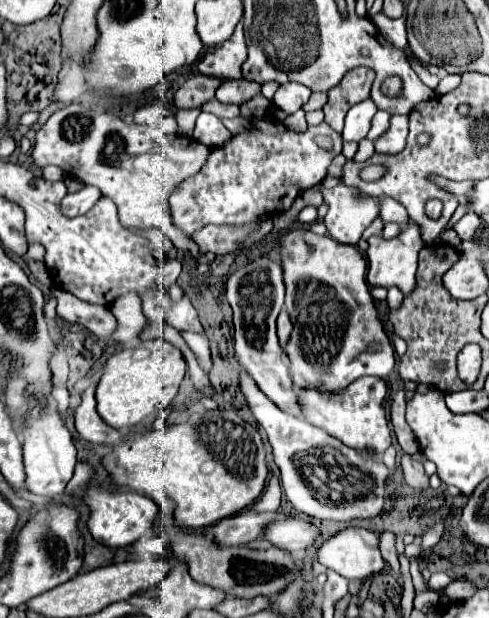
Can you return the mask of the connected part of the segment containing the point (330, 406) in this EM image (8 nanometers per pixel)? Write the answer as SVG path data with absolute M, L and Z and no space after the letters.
M360 377L358 381L350 383L342 393L324 395L324 393L306 389L300 393L300 399L302 399L304 417L312 425L324 429L326 433L340 439L344 445L348 445L352 449L366 449L366 451L374 451L374 453L384 453L392 445L390 427L388 427L384 407L382 407L386 393L388 393L388 389L382 379Z

